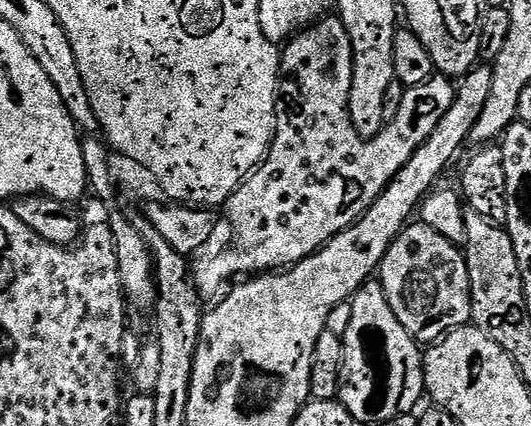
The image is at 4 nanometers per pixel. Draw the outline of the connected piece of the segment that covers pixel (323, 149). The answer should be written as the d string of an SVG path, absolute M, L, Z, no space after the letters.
M324 16L296 33L282 46L279 59L279 102L275 108L275 137L271 140L271 149L264 157L262 165L239 186L225 206L227 221L231 224L231 237L235 240L231 249L224 253L215 253L212 257L200 256L194 262L193 276L200 301L218 302L228 286L244 275L283 271L319 252L371 207L381 191L385 191L387 184L403 170L405 163L413 159L417 147L421 147L421 143L425 143L429 135L433 135L437 123L445 119L445 111L453 107L456 86L442 75L430 77L425 83L408 87L397 115L384 124L377 136L365 138L355 130L349 115L352 79L353 47L349 31L345 31L338 16Z

